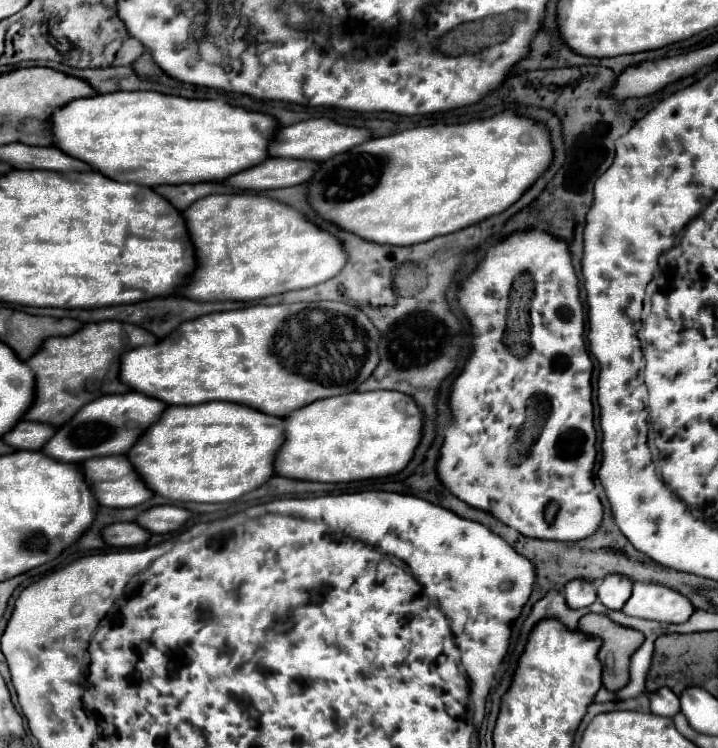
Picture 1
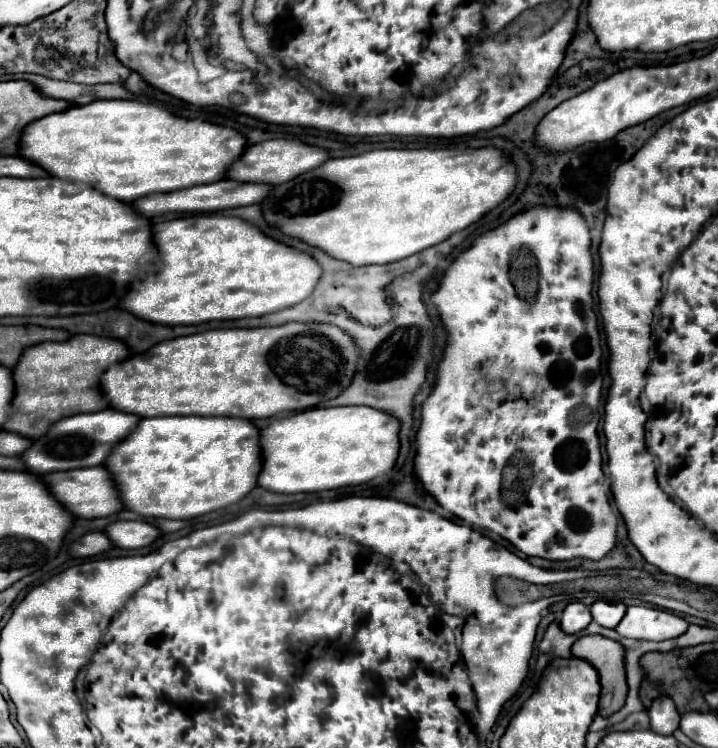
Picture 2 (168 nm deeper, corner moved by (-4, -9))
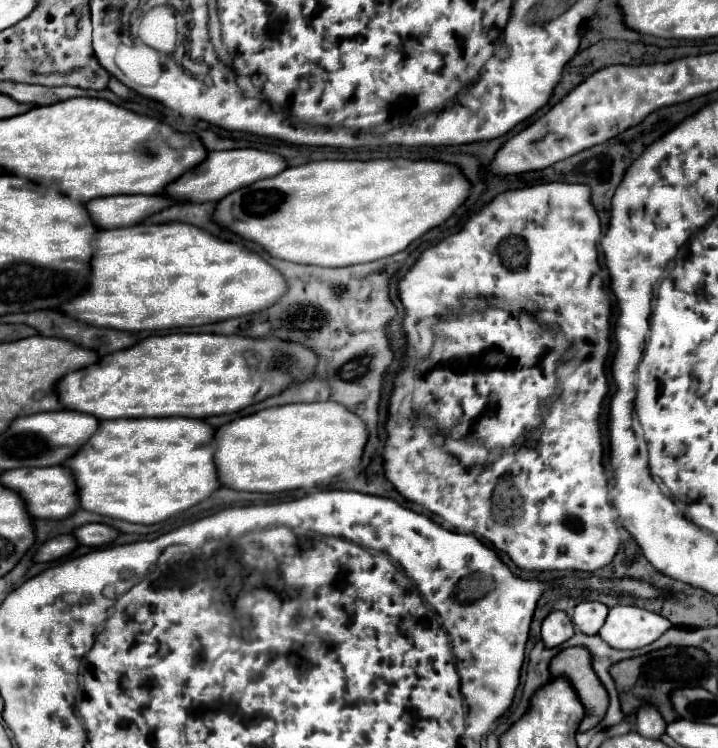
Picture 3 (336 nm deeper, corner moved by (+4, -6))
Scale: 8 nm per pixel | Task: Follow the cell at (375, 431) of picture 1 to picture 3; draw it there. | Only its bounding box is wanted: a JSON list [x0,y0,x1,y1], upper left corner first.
[215,402,367,492]

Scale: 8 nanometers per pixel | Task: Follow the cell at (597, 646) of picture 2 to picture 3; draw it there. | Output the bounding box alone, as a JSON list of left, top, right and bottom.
[549,648,607,732]

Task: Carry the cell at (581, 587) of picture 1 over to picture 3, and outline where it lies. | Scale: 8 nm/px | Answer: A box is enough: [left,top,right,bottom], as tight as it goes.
[541,612,573,648]

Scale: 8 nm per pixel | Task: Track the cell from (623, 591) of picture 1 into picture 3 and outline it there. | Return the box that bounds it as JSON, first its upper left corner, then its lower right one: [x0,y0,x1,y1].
[571,602,607,636]

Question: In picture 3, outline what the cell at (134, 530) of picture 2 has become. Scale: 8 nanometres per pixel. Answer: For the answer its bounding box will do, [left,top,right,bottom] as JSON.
[71,524,119,546]

